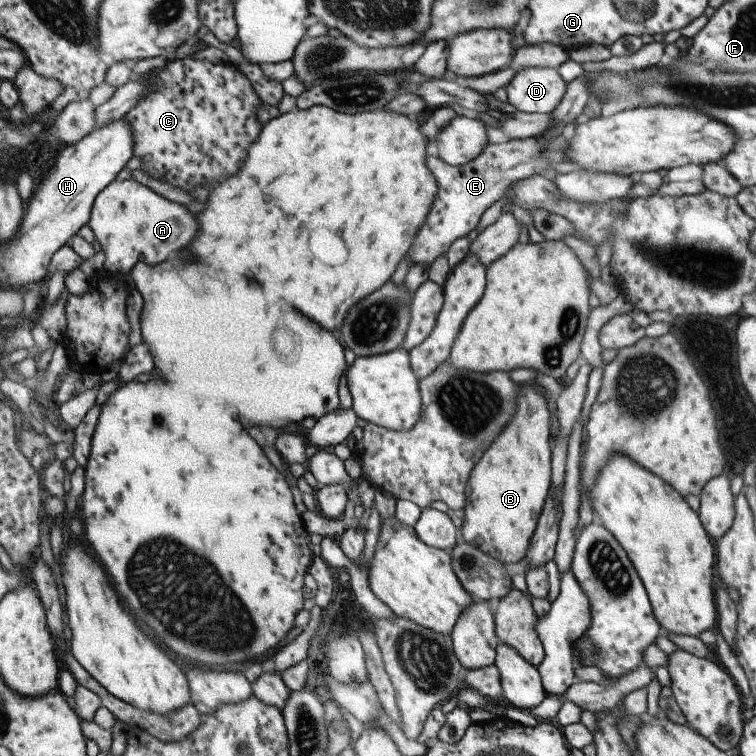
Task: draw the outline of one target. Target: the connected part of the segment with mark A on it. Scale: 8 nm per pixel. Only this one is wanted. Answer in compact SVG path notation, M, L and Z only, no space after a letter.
M131 179L112 180L92 202L87 221L94 238L104 254L102 266L112 275L129 275L141 254L147 266L155 266L167 258L169 252L185 246L193 234L193 216L181 208L183 204L171 202L153 190Z

